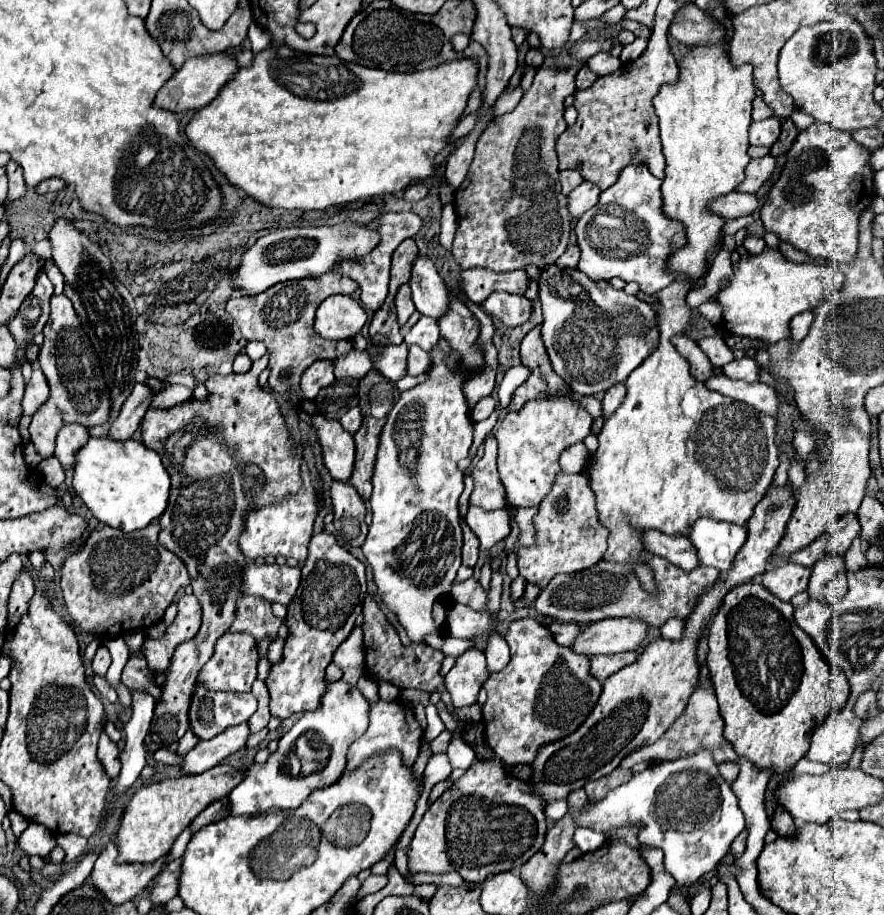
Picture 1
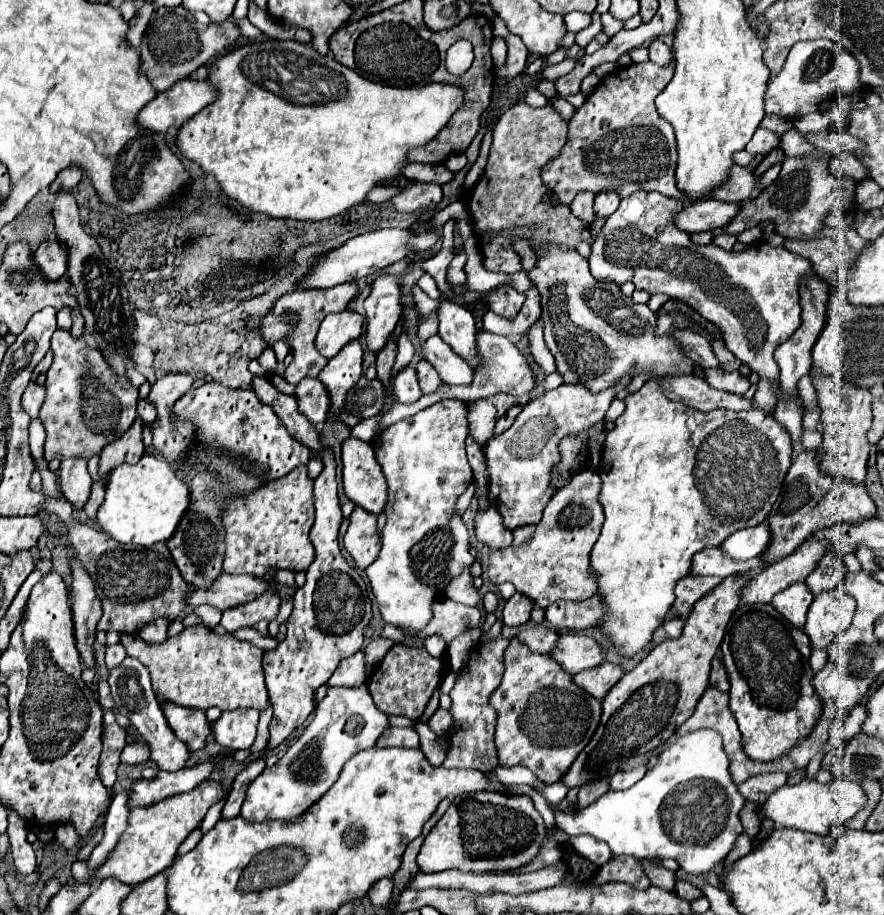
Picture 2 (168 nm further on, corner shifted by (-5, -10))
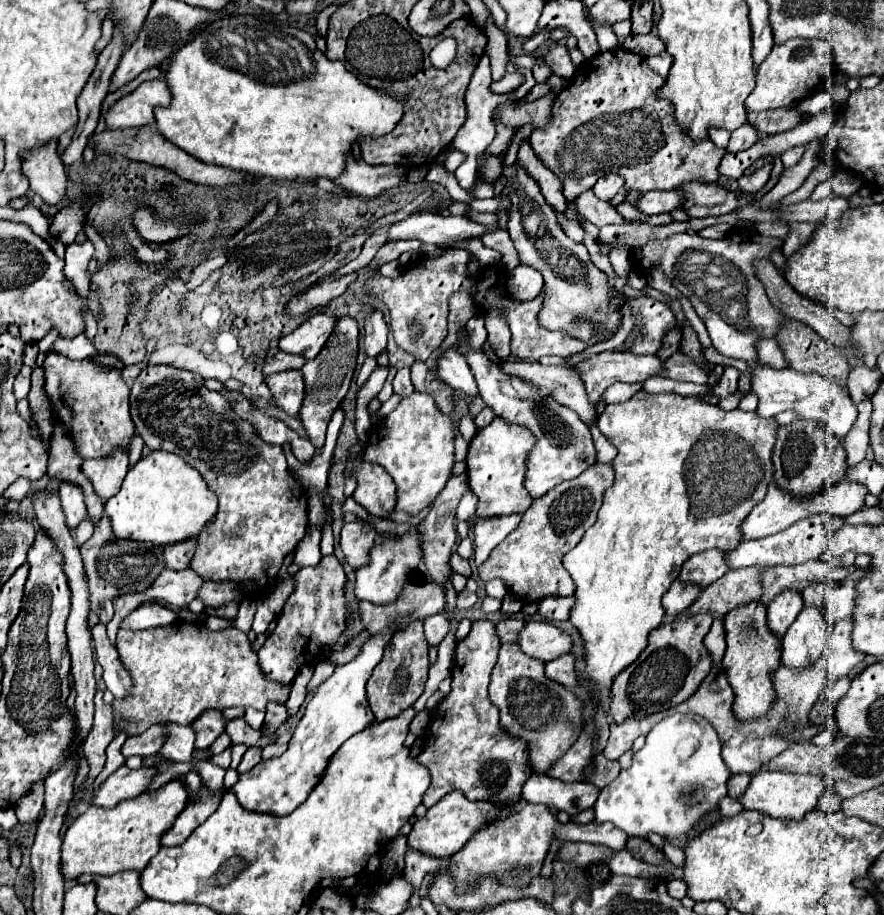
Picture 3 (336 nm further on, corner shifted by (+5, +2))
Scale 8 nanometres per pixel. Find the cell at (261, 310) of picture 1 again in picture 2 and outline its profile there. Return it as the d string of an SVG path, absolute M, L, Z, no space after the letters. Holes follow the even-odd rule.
M342 283L338 287L330 287L330 289L296 289L294 293L282 295L274 309L262 319L262 333L264 339L268 343L272 341L280 341L286 339L292 343L292 355L294 361L284 369L284 379L290 385L298 385L304 377L318 377L318 373L322 371L322 367L328 363L326 357L322 357L318 353L318 349L314 347L314 335L318 333L320 321L334 311L344 311L350 303L350 299L356 295L358 285L352 283Z

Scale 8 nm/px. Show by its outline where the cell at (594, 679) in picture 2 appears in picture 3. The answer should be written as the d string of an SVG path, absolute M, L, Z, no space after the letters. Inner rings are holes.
M574 653L562 655L560 659L554 659L554 661L546 663L546 675L552 681L558 681L564 687L568 687L570 691L574 691L578 687L578 683L580 683L574 665L576 665L576 655Z

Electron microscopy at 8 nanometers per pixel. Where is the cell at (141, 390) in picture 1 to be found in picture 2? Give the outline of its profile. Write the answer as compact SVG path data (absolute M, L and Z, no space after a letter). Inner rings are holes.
M140 419L116 441L106 445L100 453L100 483L106 485L106 475L110 475L112 467L118 467L122 463L138 463L138 459L144 455L144 443L142 443L142 425Z

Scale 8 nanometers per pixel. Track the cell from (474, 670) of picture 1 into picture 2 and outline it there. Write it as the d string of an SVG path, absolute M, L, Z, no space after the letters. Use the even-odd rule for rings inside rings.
M482 625L482 641L470 653L466 667L458 673L456 685L450 693L452 707L450 715L454 725L448 733L448 753L444 759L444 767L464 767L464 769L480 769L482 773L492 773L500 763L494 745L494 729L496 729L496 711L490 707L488 699L498 689L504 675L504 651L508 647L508 639L498 635L496 639L486 639L486 625Z

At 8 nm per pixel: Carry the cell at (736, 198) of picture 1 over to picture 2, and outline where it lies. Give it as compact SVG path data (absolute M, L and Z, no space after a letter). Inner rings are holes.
M704 199L698 203L690 203L676 217L676 227L686 233L700 233L724 227L738 213L738 203L722 203L714 199Z

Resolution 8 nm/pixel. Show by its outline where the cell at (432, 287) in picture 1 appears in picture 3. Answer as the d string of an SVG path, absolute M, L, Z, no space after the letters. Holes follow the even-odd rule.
M462 327L458 335L460 335L458 351L470 365L484 403L492 407L498 417L508 419L512 423L526 425L536 435L536 447L532 449L532 457L528 459L528 469L524 479L524 485L528 487L528 493L534 499L544 495L558 483L578 477L586 467L594 463L596 453L594 453L590 429L572 409L556 403L550 395L538 393L536 387L524 383L522 379L502 373L498 365L492 363L482 349L474 349L470 345L470 333L466 331L466 327Z

